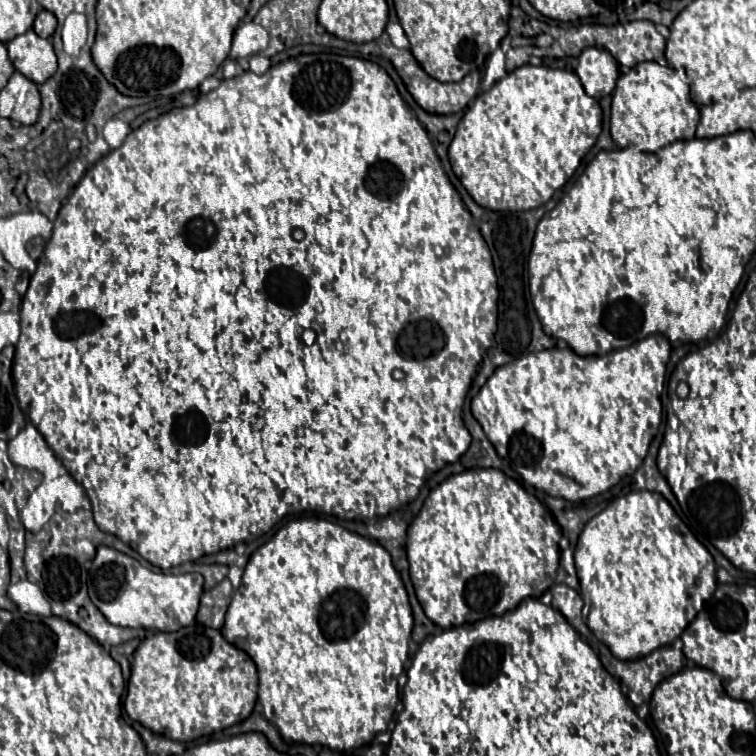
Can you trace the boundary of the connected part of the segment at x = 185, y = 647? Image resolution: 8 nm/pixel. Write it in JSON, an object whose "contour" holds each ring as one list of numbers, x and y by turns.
{"contour":[[194,624,176,632,156,632,138,646,134,652,124,708,132,720,138,720,152,732,158,732,170,740,190,742,246,720,254,710,256,690,258,672,252,658,244,650,232,646,218,630]]}

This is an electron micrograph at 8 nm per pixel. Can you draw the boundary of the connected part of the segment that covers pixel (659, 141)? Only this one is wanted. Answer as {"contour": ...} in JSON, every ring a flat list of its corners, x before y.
{"contour":[[640,62,618,78,618,84,612,94,610,134,616,145,614,150,636,146,640,152,656,154,658,148,668,146,676,140,692,140,698,126,698,108,690,100,688,77,685,70,678,71,658,62]]}

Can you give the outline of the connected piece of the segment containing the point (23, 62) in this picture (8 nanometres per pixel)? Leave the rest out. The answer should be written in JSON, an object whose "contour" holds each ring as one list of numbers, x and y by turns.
{"contour":[[34,30,16,36,6,44,6,48,14,68,36,84,46,82,56,72,58,62,52,44,40,38]]}

